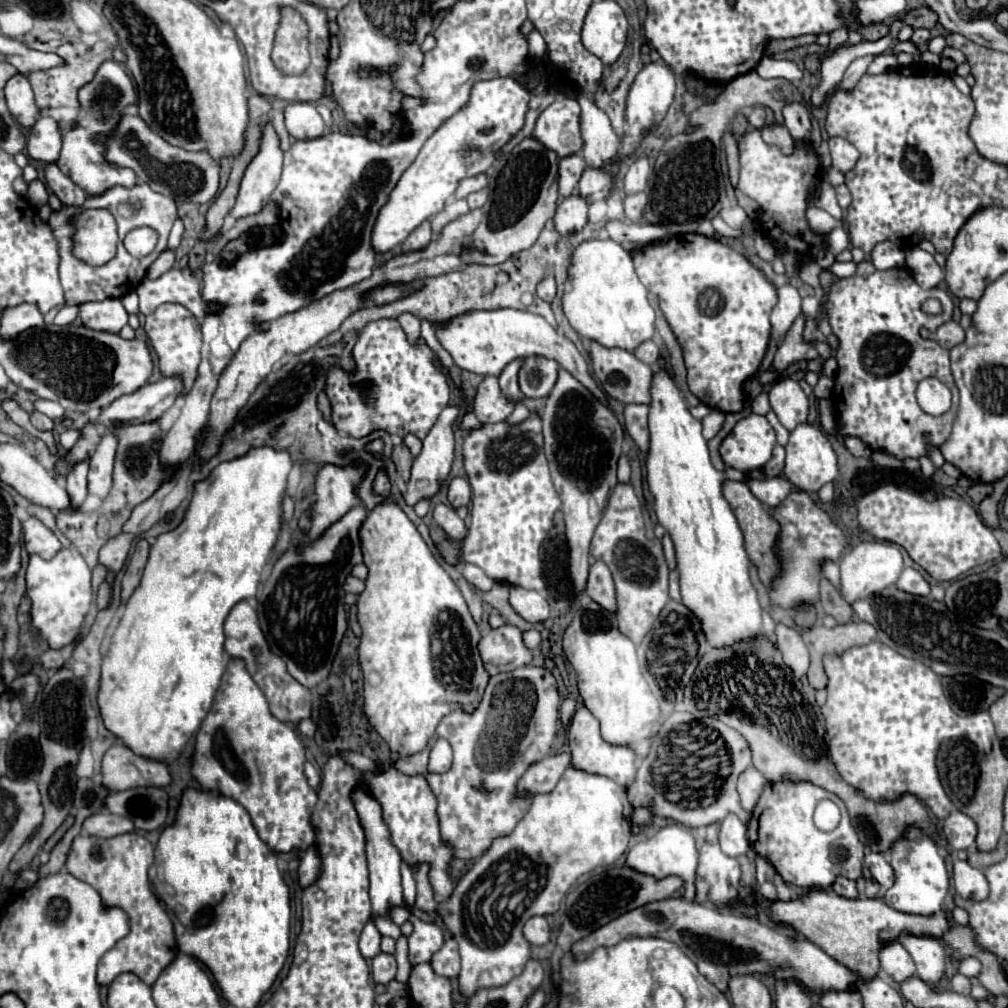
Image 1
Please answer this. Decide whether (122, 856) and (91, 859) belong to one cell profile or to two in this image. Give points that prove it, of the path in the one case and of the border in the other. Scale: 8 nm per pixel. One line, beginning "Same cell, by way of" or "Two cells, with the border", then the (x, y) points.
Same cell, by way of (104, 863)

